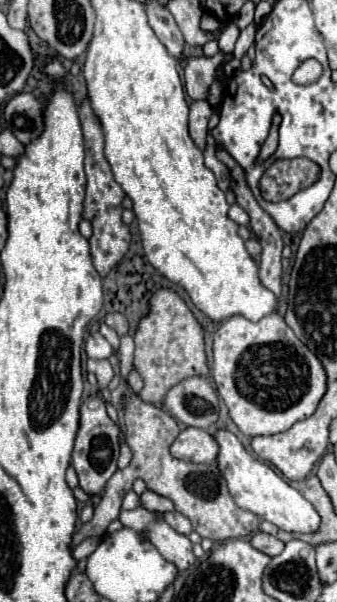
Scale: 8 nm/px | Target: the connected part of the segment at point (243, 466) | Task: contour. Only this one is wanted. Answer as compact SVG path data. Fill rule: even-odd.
M218 428L212 436L216 444L220 446L218 458L216 458L220 474L228 484L232 500L242 510L248 510L256 514L258 518L272 522L286 532L314 532L320 526L320 516L314 510L314 506L296 488L292 488L276 470L272 470L268 464L250 456L232 432Z

